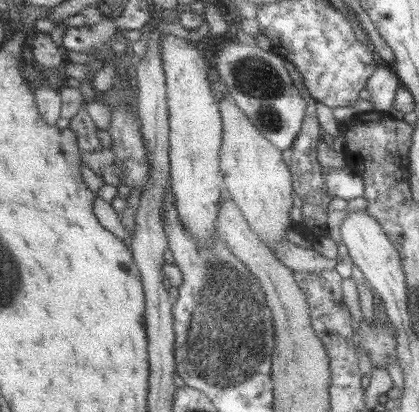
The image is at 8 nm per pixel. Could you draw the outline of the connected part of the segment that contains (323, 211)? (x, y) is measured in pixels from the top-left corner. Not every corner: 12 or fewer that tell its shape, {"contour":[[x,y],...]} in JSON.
{"contour":[[286,66],[308,103],[303,129],[284,151],[294,192],[304,201],[304,237],[328,235],[326,179],[318,149],[325,131],[305,78]]}

